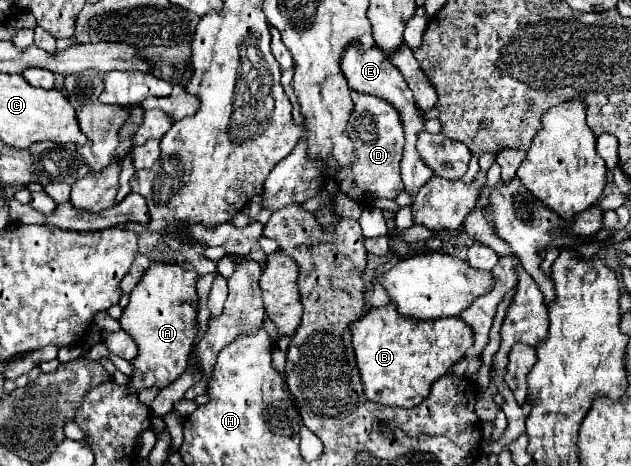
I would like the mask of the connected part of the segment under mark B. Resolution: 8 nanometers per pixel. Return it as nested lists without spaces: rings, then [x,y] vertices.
[[[389,302],[381,308],[371,308],[365,316],[351,324],[353,350],[365,398],[383,406],[413,408],[429,396],[431,384],[445,376],[473,344],[473,334],[465,322],[455,318],[437,320],[405,320]]]

